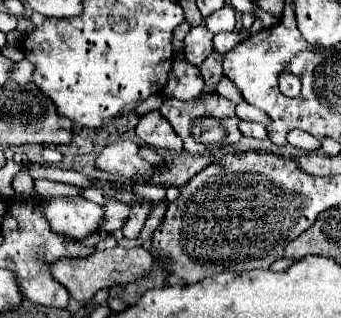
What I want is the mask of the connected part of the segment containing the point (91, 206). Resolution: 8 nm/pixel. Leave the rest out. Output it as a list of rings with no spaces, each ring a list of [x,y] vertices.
[[[82,196],[46,198],[46,216],[54,232],[84,240],[100,230],[104,208]]]

